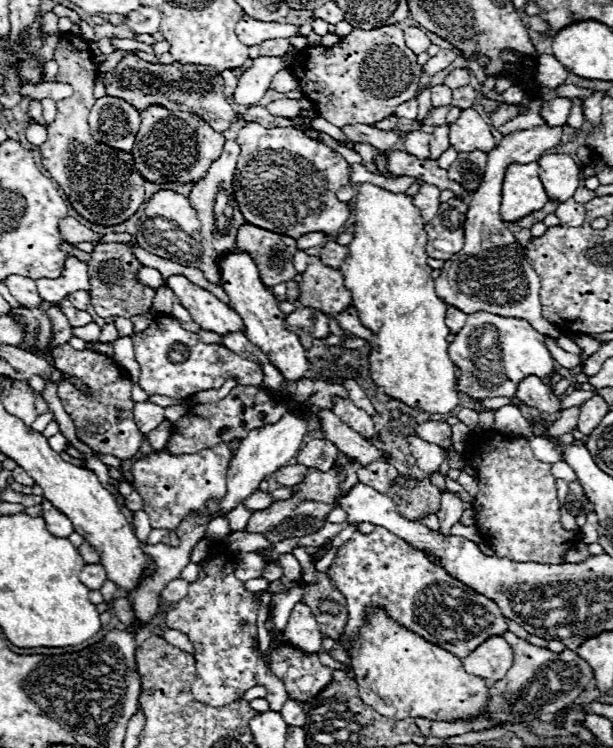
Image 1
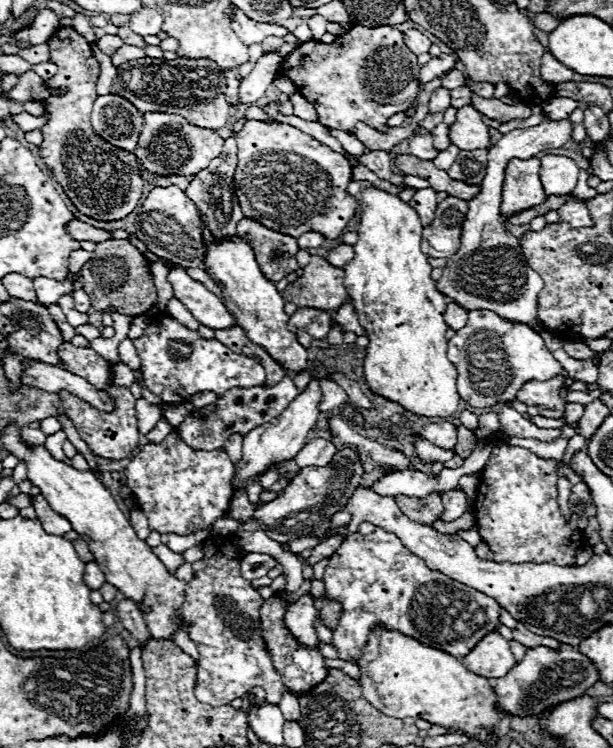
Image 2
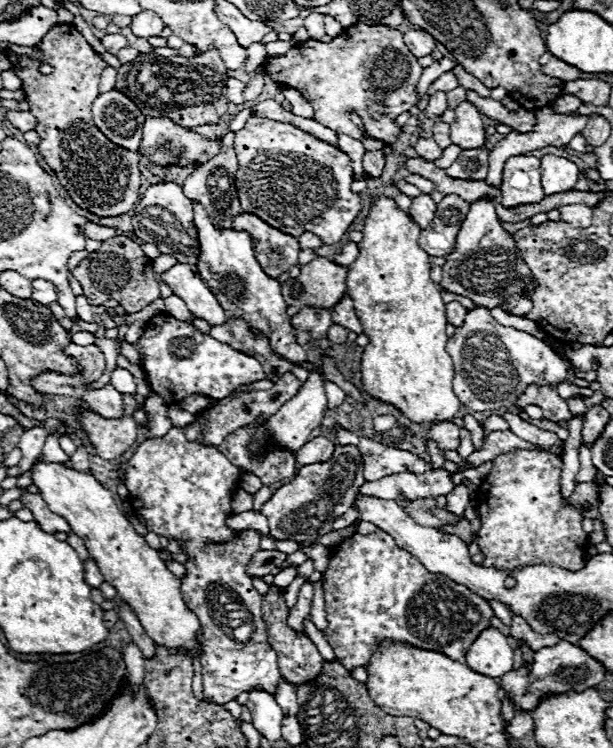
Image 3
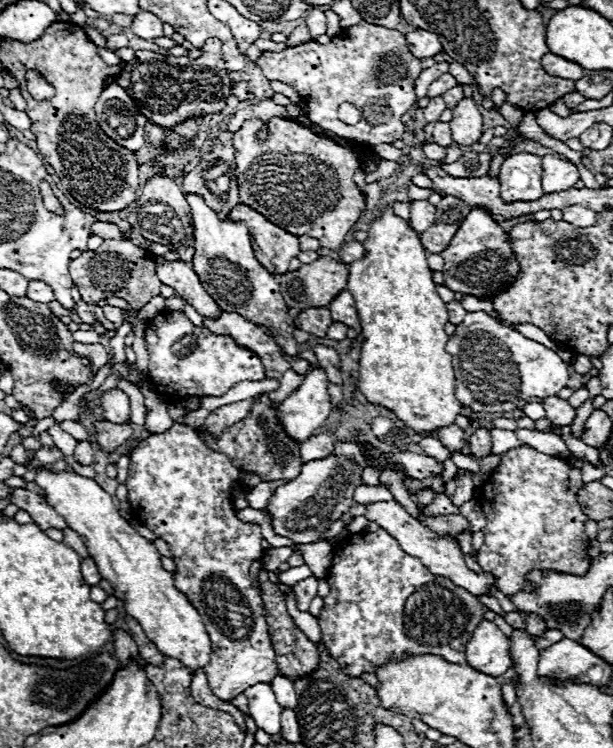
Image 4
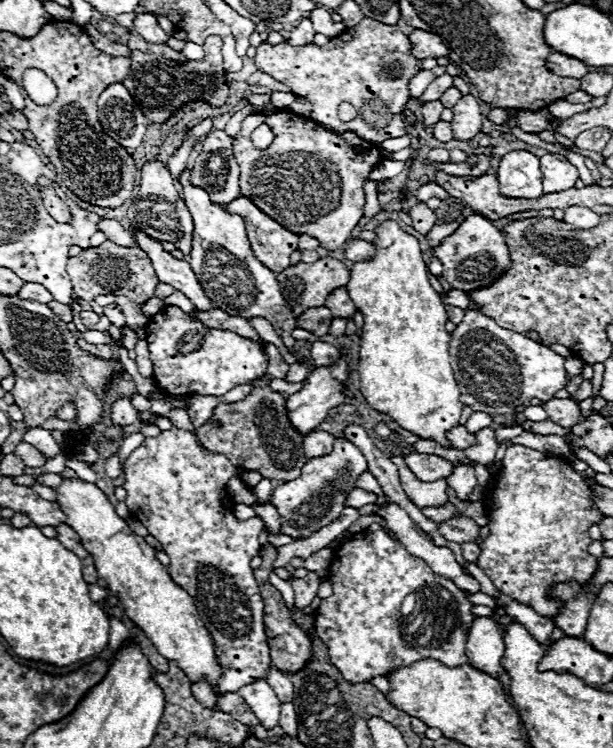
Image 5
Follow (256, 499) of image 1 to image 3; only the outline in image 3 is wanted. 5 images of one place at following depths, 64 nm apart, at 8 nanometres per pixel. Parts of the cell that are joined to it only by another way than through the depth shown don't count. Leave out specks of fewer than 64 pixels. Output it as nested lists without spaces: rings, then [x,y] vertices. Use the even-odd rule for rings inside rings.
[[[242,472],[242,478],[240,478],[240,488],[244,488],[248,494],[254,496],[254,492],[258,488],[262,488],[262,482],[254,476],[254,474],[248,474],[248,472]]]

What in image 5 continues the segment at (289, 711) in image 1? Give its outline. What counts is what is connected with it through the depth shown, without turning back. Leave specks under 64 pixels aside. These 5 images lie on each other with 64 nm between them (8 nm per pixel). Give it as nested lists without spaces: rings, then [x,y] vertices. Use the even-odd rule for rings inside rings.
[[[270,668],[270,674],[268,674],[266,680],[270,682],[272,690],[278,694],[280,702],[292,702],[294,700],[294,686],[292,686],[290,676],[286,672]]]

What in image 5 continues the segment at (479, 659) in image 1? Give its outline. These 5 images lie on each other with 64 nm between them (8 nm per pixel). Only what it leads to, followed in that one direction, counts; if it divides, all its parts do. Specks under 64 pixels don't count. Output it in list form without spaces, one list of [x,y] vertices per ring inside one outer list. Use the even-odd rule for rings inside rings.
[[[484,616],[476,618],[472,622],[470,636],[466,640],[468,664],[490,676],[500,678],[500,674],[504,674],[500,662],[504,652],[506,652],[506,644],[498,624],[492,618],[484,618]]]

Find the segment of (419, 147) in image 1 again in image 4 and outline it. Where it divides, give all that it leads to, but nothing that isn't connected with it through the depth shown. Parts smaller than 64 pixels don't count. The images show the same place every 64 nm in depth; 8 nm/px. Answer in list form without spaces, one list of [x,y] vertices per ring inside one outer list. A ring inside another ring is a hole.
[[[426,142],[426,144],[422,144],[422,150],[424,150],[424,156],[426,156],[428,160],[442,160],[442,158],[446,156],[446,148],[438,146],[436,142]]]

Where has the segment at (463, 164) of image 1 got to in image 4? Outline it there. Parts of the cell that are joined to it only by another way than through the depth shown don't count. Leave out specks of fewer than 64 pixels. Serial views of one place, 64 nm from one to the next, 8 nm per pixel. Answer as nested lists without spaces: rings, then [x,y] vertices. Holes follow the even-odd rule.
[[[462,152],[456,162],[444,164],[442,170],[446,170],[446,174],[454,174],[456,178],[480,178],[482,174],[488,174],[490,160],[492,156],[486,152]]]

